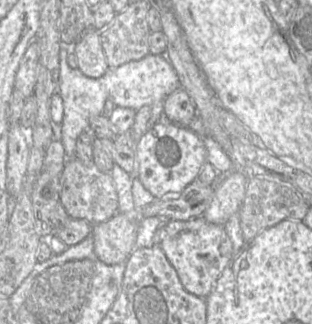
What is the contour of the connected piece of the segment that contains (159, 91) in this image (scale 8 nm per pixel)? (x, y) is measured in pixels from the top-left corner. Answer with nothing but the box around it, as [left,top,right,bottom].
[57,42,180,157]

